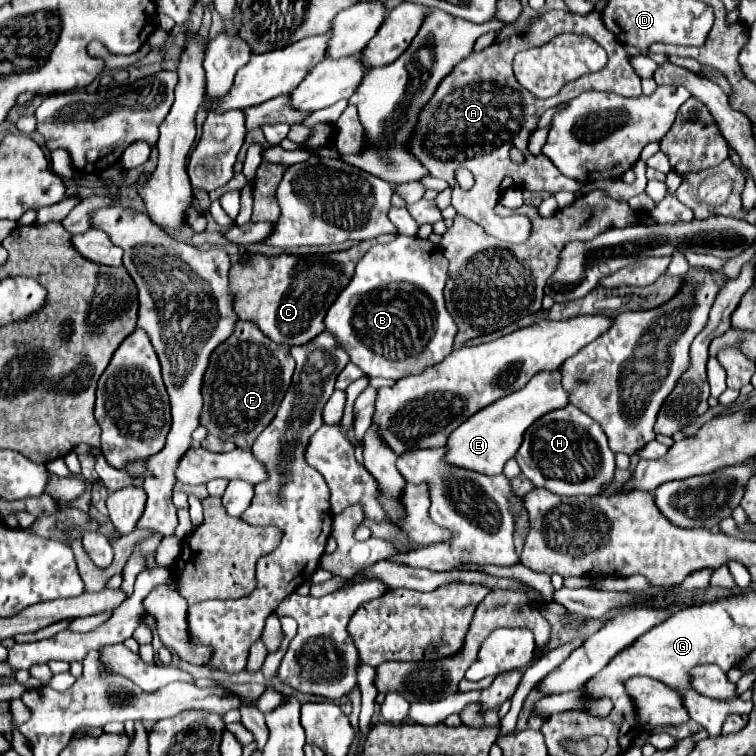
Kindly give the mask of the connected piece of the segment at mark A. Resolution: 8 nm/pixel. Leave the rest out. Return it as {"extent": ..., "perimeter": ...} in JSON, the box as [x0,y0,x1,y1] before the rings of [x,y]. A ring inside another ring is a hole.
{"extent":[411,10,641,242],"perimeter":[[[547,10],[539,16],[535,16],[523,34],[513,34],[507,40],[495,42],[493,46],[489,46],[483,52],[471,52],[471,56],[467,56],[467,60],[463,60],[455,66],[455,72],[451,72],[451,76],[447,76],[447,80],[443,80],[443,84],[439,84],[435,96],[431,98],[431,104],[427,104],[427,108],[423,110],[417,132],[411,140],[411,150],[415,152],[415,156],[419,156],[423,166],[427,166],[431,176],[441,178],[451,186],[453,208],[461,216],[471,218],[473,222],[481,224],[487,234],[491,234],[503,242],[525,242],[529,238],[532,228],[530,220],[522,215],[518,215],[518,219],[513,216],[501,218],[493,212],[493,208],[499,202],[501,192],[515,184],[519,184],[523,190],[549,192],[549,194],[555,194],[561,190],[577,192],[585,186],[583,182],[571,180],[565,174],[561,174],[547,160],[547,156],[539,154],[533,158],[527,152],[527,140],[533,134],[533,130],[537,128],[541,114],[549,106],[567,102],[567,100],[579,96],[579,92],[589,90],[589,88],[615,92],[615,94],[627,96],[627,98],[641,96],[641,82],[629,62],[629,54],[615,40],[615,36],[611,36],[611,32],[607,32],[607,28],[603,28],[599,12],[593,10],[585,16],[579,16],[569,10]],[[563,32],[589,34],[607,50],[609,62],[599,72],[585,74],[585,76],[565,84],[563,100],[559,100],[559,96],[553,100],[537,98],[531,92],[527,92],[519,82],[515,82],[513,58],[517,52],[529,50],[535,46],[543,46],[551,38],[555,38],[557,34],[563,34]],[[511,146],[523,154],[525,160],[521,164],[515,164],[511,160],[511,156],[509,156]],[[457,168],[467,168],[473,174],[475,184],[471,190],[459,188],[459,184],[455,180]]]}

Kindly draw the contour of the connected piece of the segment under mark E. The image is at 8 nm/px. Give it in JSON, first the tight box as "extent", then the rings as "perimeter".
{"extent":[447,370,569,476],"perimeter":[[[561,370],[537,372],[519,392],[503,396],[503,400],[497,400],[487,408],[481,408],[479,412],[475,412],[475,416],[471,416],[459,428],[455,428],[451,440],[447,442],[449,446],[447,462],[491,476],[501,474],[505,462],[513,458],[515,452],[519,450],[525,430],[547,412],[565,408],[567,404],[569,404],[569,392],[561,384]]]}

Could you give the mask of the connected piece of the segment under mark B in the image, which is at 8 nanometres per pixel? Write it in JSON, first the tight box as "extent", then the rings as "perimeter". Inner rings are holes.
{"extent":[325,236,457,378],"perimeter":[[[397,236],[393,242],[375,244],[357,264],[351,284],[337,296],[325,316],[325,328],[335,334],[339,344],[351,356],[367,376],[381,378],[405,378],[419,374],[429,366],[443,362],[453,350],[453,340],[457,334],[457,324],[449,314],[443,298],[443,288],[447,282],[447,258],[439,252],[439,246],[409,236]]]}

